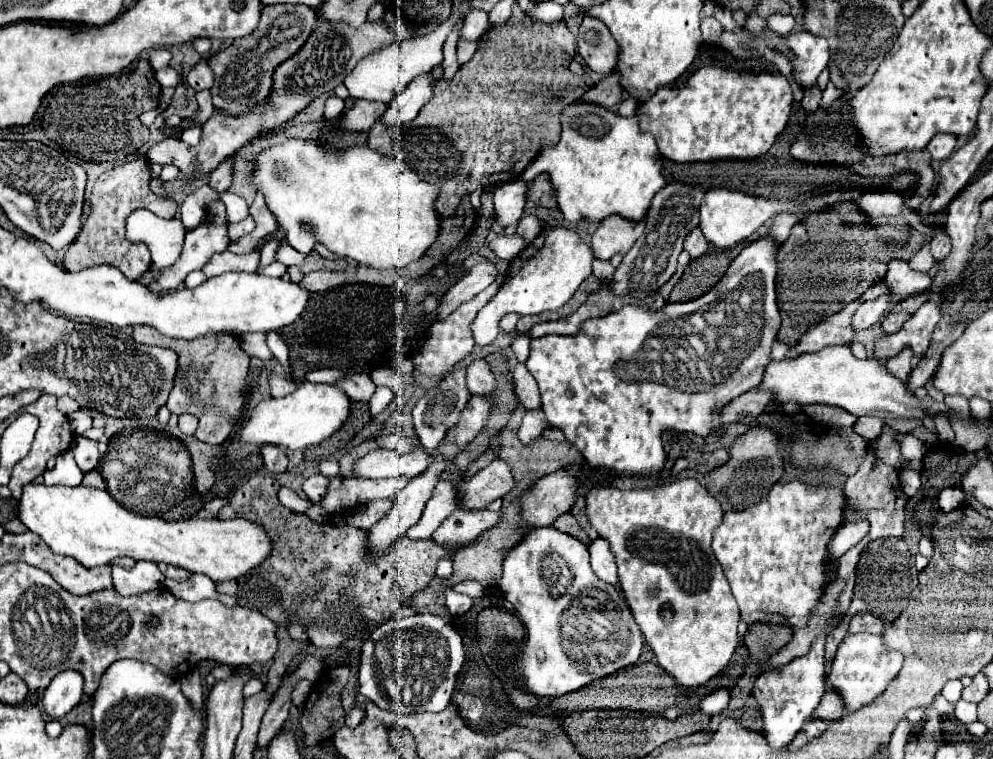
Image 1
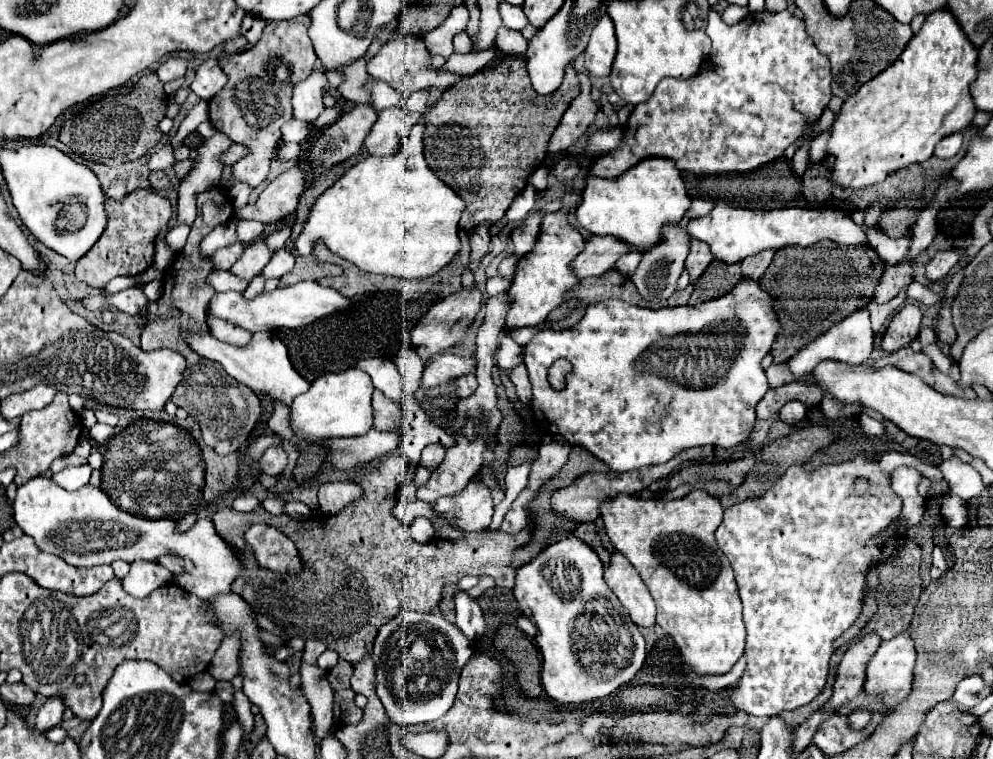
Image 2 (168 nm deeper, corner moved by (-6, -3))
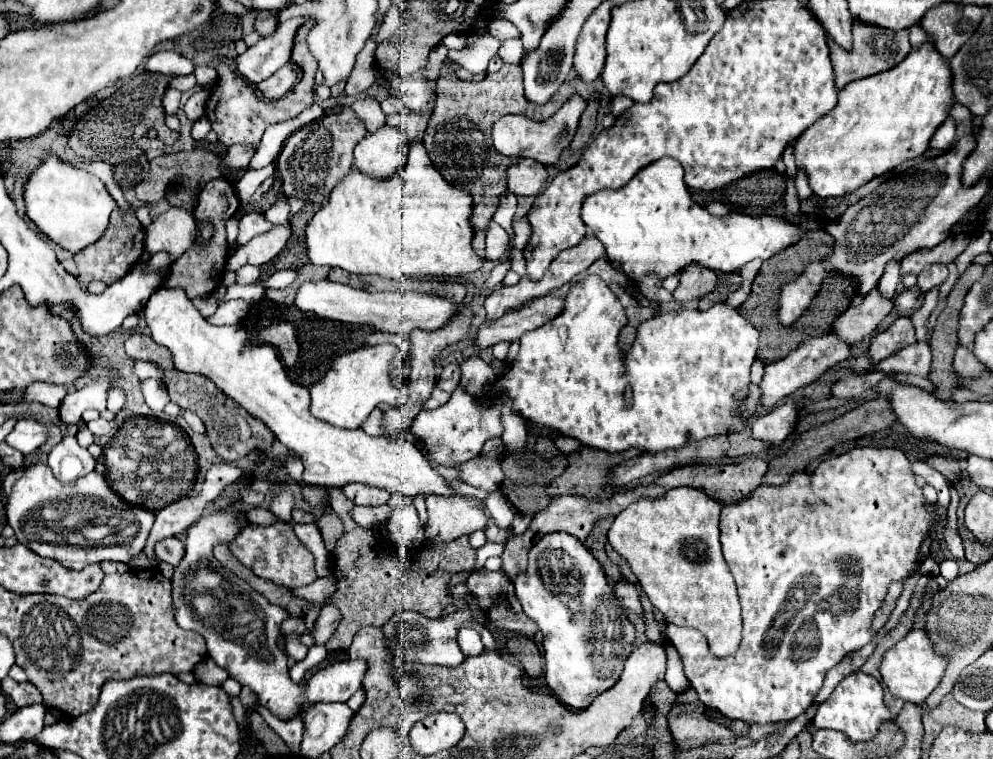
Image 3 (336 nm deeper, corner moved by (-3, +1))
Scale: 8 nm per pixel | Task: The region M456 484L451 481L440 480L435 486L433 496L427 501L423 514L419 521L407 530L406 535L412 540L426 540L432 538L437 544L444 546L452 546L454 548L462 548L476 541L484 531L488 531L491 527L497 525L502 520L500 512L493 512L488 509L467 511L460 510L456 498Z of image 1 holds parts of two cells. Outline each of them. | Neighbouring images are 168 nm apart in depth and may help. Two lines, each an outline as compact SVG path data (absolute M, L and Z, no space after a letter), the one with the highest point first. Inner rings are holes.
M440 480L435 486L433 496L427 501L423 514L419 521L407 530L406 535L412 540L426 540L432 538L433 532L439 524L453 511L460 510L456 498L456 484L451 481Z
M488 509L453 511L439 524L437 530L433 532L432 539L437 544L462 548L476 541L484 531L497 525L499 520L502 520L501 513Z

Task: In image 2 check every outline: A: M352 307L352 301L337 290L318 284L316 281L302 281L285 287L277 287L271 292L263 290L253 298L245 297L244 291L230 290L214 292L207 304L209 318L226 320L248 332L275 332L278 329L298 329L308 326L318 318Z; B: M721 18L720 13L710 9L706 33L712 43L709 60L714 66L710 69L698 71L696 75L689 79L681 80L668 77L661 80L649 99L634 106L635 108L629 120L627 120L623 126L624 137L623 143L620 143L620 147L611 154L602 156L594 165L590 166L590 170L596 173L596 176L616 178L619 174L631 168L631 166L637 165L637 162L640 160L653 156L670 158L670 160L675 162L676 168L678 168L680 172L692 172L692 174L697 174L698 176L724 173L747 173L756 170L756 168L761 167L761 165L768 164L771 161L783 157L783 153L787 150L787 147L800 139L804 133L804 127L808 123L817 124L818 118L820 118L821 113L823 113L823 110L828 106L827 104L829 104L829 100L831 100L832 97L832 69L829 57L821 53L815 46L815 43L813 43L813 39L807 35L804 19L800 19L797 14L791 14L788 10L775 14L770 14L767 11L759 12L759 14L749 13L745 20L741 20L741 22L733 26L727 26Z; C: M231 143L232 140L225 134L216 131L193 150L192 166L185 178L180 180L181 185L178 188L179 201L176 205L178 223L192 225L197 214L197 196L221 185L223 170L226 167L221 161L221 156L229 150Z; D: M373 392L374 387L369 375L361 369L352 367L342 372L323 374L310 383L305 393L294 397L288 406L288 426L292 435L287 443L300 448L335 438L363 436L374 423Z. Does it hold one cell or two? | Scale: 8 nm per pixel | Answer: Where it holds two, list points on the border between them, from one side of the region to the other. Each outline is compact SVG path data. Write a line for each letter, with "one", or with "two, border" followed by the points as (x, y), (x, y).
A: one
B: one
C: one
D: one

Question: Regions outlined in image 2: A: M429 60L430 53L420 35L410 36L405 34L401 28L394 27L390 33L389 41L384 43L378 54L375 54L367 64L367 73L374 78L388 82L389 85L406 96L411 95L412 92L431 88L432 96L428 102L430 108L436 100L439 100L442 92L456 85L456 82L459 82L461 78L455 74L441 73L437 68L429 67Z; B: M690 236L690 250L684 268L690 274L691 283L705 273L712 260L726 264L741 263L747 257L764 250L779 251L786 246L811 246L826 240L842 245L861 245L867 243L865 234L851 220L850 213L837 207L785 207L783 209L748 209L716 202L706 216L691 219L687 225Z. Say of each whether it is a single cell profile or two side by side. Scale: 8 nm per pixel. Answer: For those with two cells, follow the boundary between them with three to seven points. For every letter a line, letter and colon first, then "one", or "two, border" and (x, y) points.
A: one
B: two, border (690, 239), (695, 238), (704, 241), (709, 246), (714, 258)

